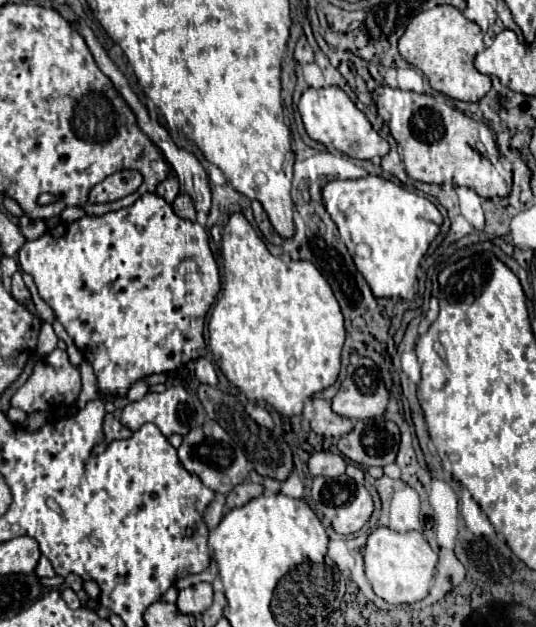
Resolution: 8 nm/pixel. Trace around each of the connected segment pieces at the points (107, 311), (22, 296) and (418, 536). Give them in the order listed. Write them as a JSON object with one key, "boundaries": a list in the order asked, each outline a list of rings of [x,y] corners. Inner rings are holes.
{"boundaries":[[[[145,193],[141,199],[137,199],[125,211],[121,209],[115,213],[107,213],[103,217],[83,217],[73,223],[61,223],[61,225],[49,229],[43,237],[39,237],[35,241],[27,241],[19,249],[17,257],[19,257],[21,271],[29,273],[35,279],[41,299],[53,309],[55,317],[65,327],[67,335],[73,339],[77,349],[83,353],[83,359],[91,363],[95,377],[97,377],[97,389],[103,397],[109,397],[109,395],[127,397],[127,391],[135,381],[143,379],[147,375],[153,375],[153,373],[177,371],[181,365],[187,365],[189,361],[195,361],[205,355],[205,339],[203,339],[203,319],[205,317],[203,317],[203,313],[207,315],[209,307],[213,305],[213,301],[221,289],[219,269],[217,269],[215,257],[209,249],[209,235],[207,235],[207,229],[203,225],[199,225],[197,221],[177,217],[175,211],[171,209],[171,205],[165,199],[157,197],[155,193]]],[[[19,271],[13,275],[13,291],[11,291],[11,295],[13,295],[17,301],[29,301],[29,299],[31,299],[31,293],[29,293],[29,289],[25,287]]],[[[377,527],[365,547],[365,575],[373,593],[385,599],[387,603],[401,605],[401,603],[415,603],[427,597],[429,585],[435,573],[437,553],[429,547],[421,531],[407,531],[397,533],[389,527]]]]}

